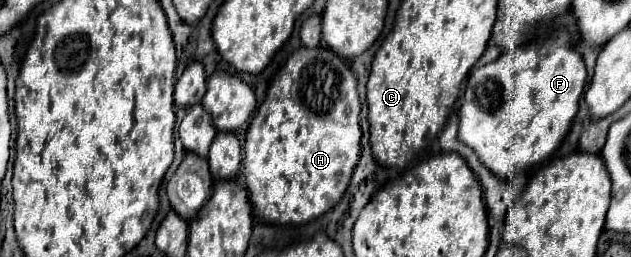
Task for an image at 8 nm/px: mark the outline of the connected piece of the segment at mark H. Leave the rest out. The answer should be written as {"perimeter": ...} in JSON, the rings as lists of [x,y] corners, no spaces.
{"perimeter":[[[327,46],[297,48],[273,78],[263,104],[257,108],[243,148],[243,176],[257,216],[269,224],[305,224],[329,212],[341,200],[361,154],[357,76],[347,60]]]}

